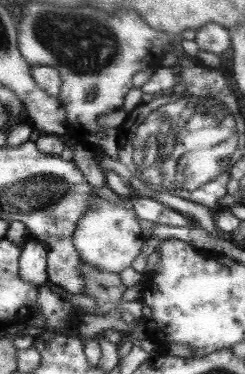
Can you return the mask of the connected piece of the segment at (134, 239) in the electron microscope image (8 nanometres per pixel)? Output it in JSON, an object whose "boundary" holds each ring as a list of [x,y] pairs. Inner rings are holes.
{"boundary":[[[93,197],[93,207],[77,219],[73,231],[73,246],[82,262],[95,265],[111,274],[118,274],[127,266],[131,266],[135,257],[141,254],[141,246],[145,239],[137,223],[138,217],[132,211],[130,198],[120,199],[123,203],[115,205],[101,197]]]}

